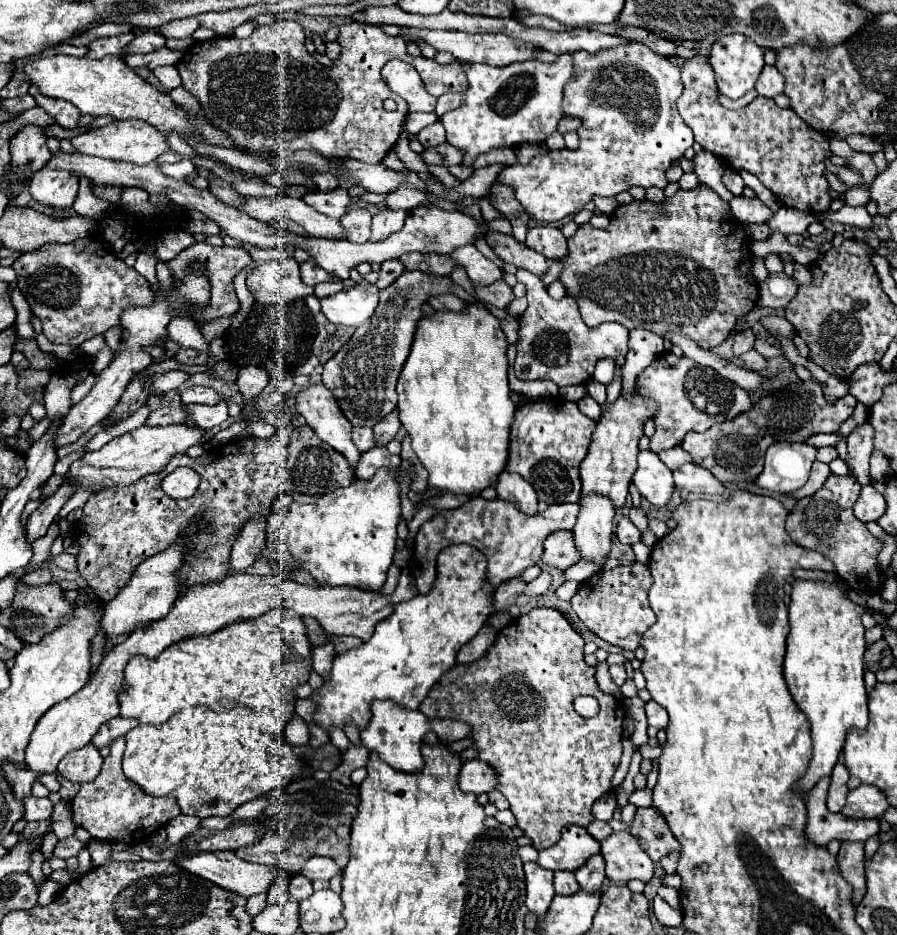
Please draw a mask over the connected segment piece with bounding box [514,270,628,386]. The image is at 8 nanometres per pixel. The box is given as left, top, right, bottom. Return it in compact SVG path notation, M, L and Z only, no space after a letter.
M530 270L516 272L518 282L524 282L528 292L528 308L518 318L518 342L516 342L516 362L514 372L520 380L552 380L558 386L584 384L592 378L594 366L600 358L618 358L628 354L628 330L618 324L602 324L598 328L588 328L578 312L576 300L564 296L562 300L552 300L536 274Z

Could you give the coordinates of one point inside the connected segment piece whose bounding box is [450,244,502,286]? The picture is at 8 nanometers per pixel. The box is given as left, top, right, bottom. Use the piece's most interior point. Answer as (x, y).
(481, 271)

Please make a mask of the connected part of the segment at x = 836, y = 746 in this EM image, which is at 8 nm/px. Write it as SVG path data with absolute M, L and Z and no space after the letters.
M796 580L790 594L790 634L786 640L784 680L810 722L812 760L806 774L796 782L794 792L808 794L818 780L832 774L844 748L848 728L868 726L868 696L864 690L864 626L860 616L864 608L844 594L844 584Z

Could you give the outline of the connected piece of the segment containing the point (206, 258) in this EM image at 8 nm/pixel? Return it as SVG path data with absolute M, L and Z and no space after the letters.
M196 242L196 244L192 244L192 246L188 246L186 250L182 250L176 258L168 260L166 264L168 264L168 268L170 268L170 272L172 272L174 280L176 280L176 284L180 284L182 278L186 278L188 274L194 272L194 264L196 264L196 262L204 266L202 274L204 274L204 276L208 278L208 282L210 282L210 292L212 292L212 296L210 296L210 302L208 302L206 306L190 306L190 308L188 308L188 310L190 310L190 316L194 318L194 322L200 324L200 326L204 326L204 324L208 324L208 322L212 322L212 320L216 320L216 318L236 314L238 308L240 308L240 302L238 302L238 298L236 298L232 280L234 280L234 276L236 276L244 266L248 266L248 264L252 262L250 254L248 254L244 248L228 248L228 246L214 248L214 246L206 244L206 242Z

